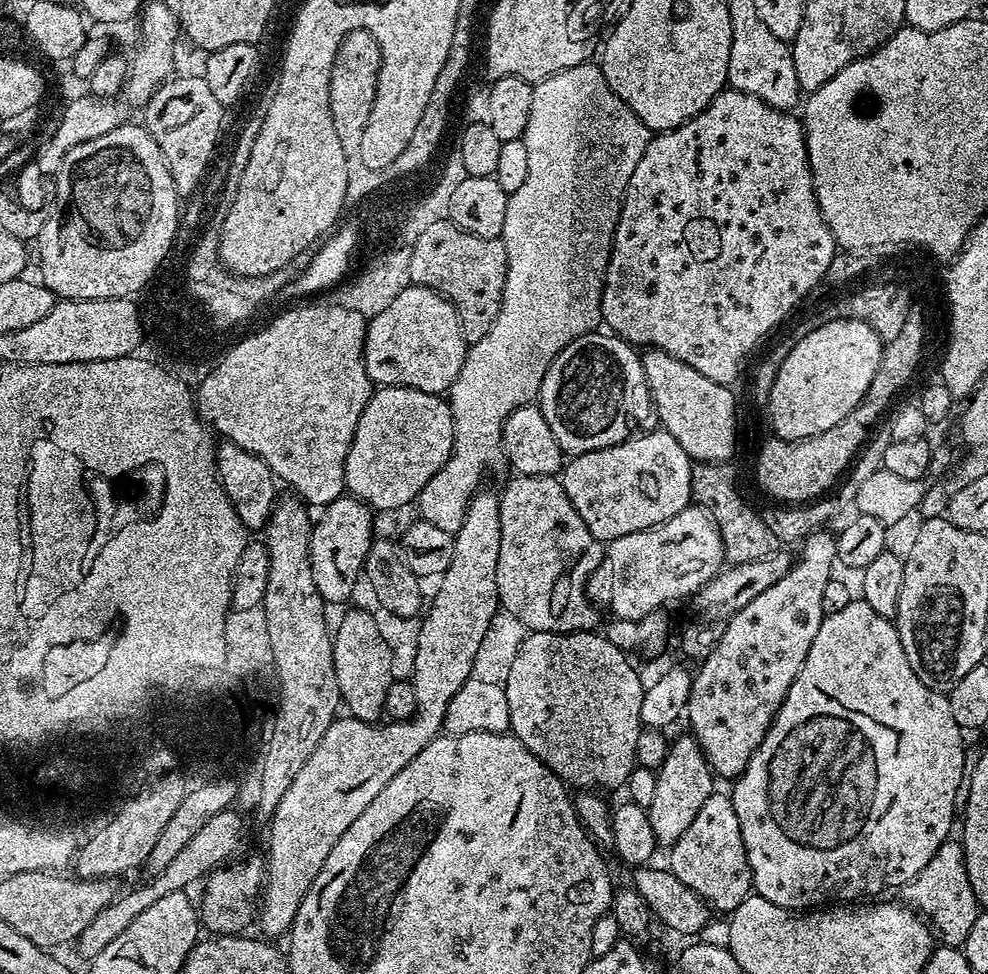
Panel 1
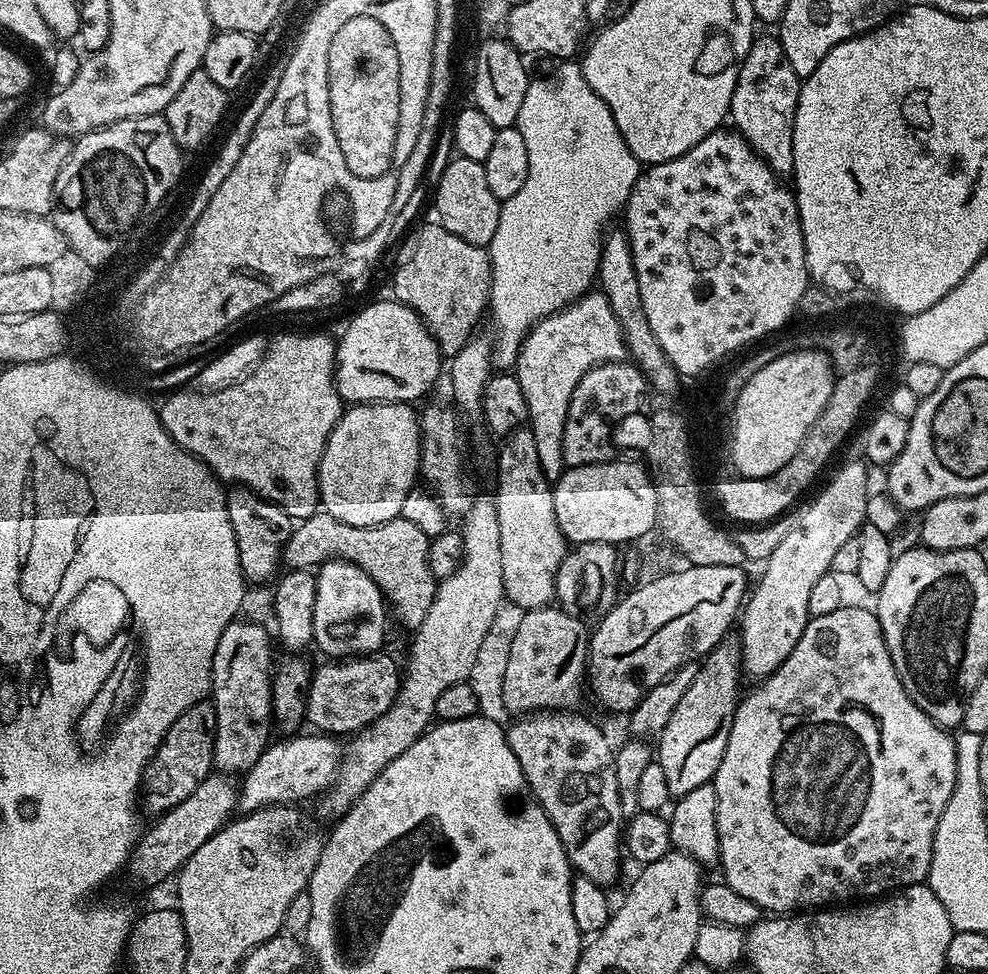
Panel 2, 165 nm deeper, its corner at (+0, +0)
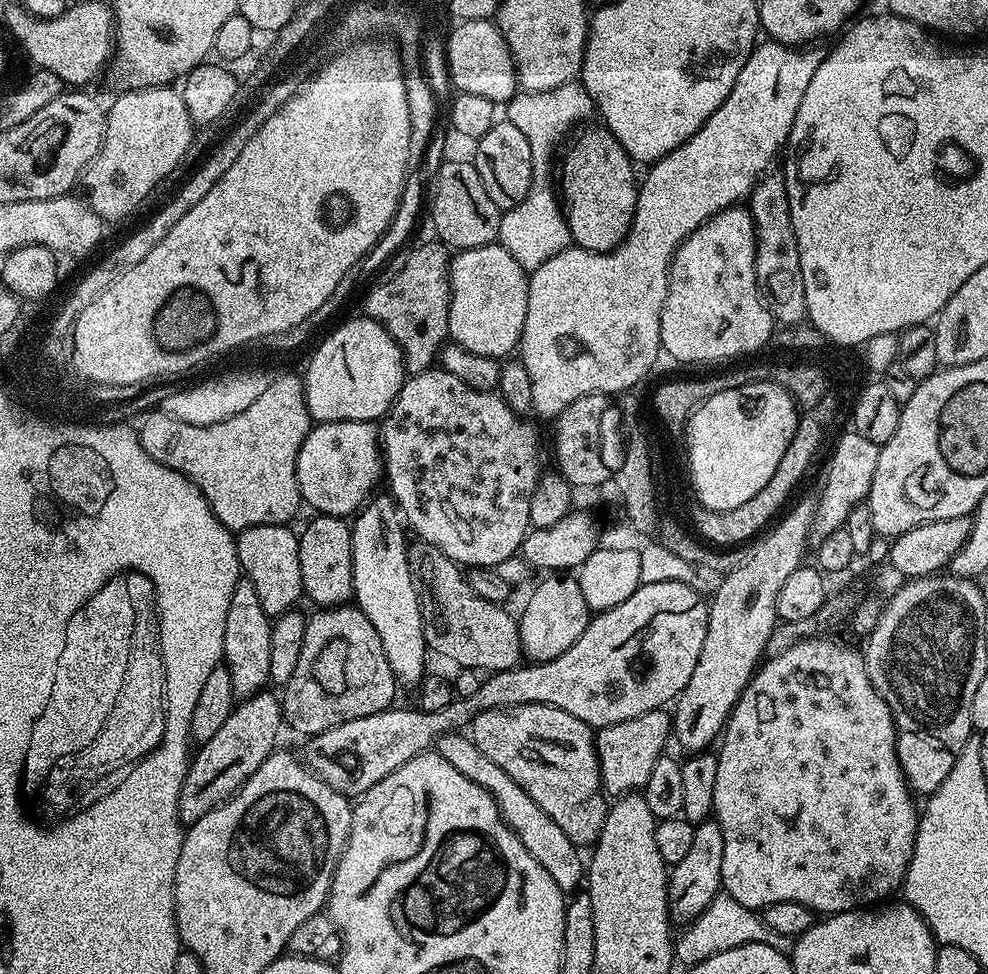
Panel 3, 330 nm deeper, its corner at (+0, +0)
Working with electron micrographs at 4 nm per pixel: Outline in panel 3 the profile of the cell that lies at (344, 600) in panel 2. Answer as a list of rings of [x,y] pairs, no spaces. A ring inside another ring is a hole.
[[[338,516],[311,517],[313,520],[304,528],[304,533],[299,533],[298,562],[302,566],[302,586],[307,599],[312,599],[320,608],[335,608],[344,606],[353,599],[352,587],[354,586],[354,562],[352,561],[352,530],[347,519]]]

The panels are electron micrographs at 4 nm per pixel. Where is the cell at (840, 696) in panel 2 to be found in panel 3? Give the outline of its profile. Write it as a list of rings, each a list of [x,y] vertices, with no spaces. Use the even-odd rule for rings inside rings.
[[[829,634],[829,635],[827,635],[827,636],[816,636],[816,637],[815,637],[815,638],[814,638],[814,639],[812,639],[812,640],[803,640],[803,641],[802,641],[802,642],[798,642],[798,643],[797,643],[797,644],[795,644],[795,645],[794,645],[794,646],[790,646],[790,650],[786,650],[786,651],[785,651],[785,652],[783,652],[783,653],[782,653],[782,654],[778,654],[778,655],[777,655],[777,656],[773,656],[773,657],[771,657],[771,658],[768,658],[768,659],[765,659],[765,660],[764,660],[764,661],[763,661],[763,663],[761,663],[761,664],[760,664],[760,665],[759,665],[759,667],[757,667],[757,669],[756,669],[756,672],[755,672],[755,673],[754,673],[754,674],[753,674],[753,675],[752,675],[752,680],[751,680],[751,682],[750,682],[750,683],[749,683],[749,684],[748,684],[748,685],[747,685],[747,686],[746,686],[746,690],[745,690],[745,691],[744,691],[744,693],[742,693],[742,695],[740,695],[740,697],[739,697],[739,698],[738,698],[738,702],[737,702],[737,703],[736,703],[736,705],[735,705],[735,706],[734,706],[734,710],[733,710],[733,711],[732,711],[732,712],[731,712],[731,713],[730,713],[730,714],[729,714],[729,716],[728,716],[728,723],[727,723],[727,724],[725,724],[725,725],[724,725],[724,731],[723,731],[723,733],[722,733],[722,739],[721,739],[721,740],[720,740],[720,741],[719,741],[719,744],[718,744],[718,749],[719,749],[719,748],[720,748],[720,752],[719,752],[719,751],[718,751],[718,755],[717,755],[717,756],[716,756],[716,761],[717,761],[717,762],[718,762],[718,779],[717,779],[717,780],[715,780],[715,781],[714,781],[714,806],[713,806],[713,807],[712,807],[712,811],[713,811],[713,813],[714,813],[714,819],[715,819],[715,821],[716,821],[716,823],[717,823],[717,824],[719,824],[719,826],[720,826],[720,829],[721,829],[721,830],[722,830],[722,842],[723,842],[723,843],[724,843],[724,849],[723,849],[723,850],[722,850],[722,888],[723,888],[723,891],[724,891],[724,892],[725,892],[725,893],[727,893],[727,895],[729,895],[729,896],[732,896],[732,897],[733,897],[733,898],[734,898],[734,899],[736,899],[736,900],[737,900],[737,901],[738,901],[738,902],[742,902],[742,906],[746,906],[746,907],[747,907],[747,908],[750,908],[750,909],[753,909],[753,910],[762,910],[762,909],[763,909],[763,908],[765,908],[765,907],[766,907],[766,906],[770,906],[770,905],[771,905],[771,904],[773,904],[773,903],[774,903],[774,902],[802,902],[802,906],[806,906],[806,907],[807,907],[807,908],[811,908],[811,909],[812,909],[812,911],[813,911],[813,912],[815,912],[815,913],[817,913],[817,914],[831,914],[831,913],[833,913],[833,912],[851,912],[851,911],[853,911],[853,910],[860,910],[860,909],[863,909],[863,908],[864,908],[864,907],[865,907],[865,906],[872,906],[872,905],[875,905],[875,904],[872,904],[872,903],[874,903],[874,902],[875,902],[875,900],[880,900],[880,899],[881,899],[881,900],[880,900],[880,901],[883,901],[883,900],[884,900],[884,899],[885,899],[885,898],[888,898],[888,897],[884,897],[884,898],[883,898],[883,896],[888,896],[888,895],[890,895],[890,894],[891,894],[891,892],[892,892],[892,891],[894,891],[894,890],[895,890],[895,888],[896,888],[896,891],[897,891],[897,889],[899,889],[899,888],[900,888],[900,887],[901,887],[901,885],[903,885],[903,883],[904,883],[904,875],[905,875],[905,874],[906,874],[906,870],[907,870],[907,869],[908,869],[908,863],[909,863],[909,862],[910,862],[910,858],[911,858],[911,857],[912,857],[912,855],[913,855],[913,854],[914,854],[914,842],[915,842],[915,841],[916,841],[916,825],[917,825],[917,823],[918,823],[918,807],[917,807],[917,808],[916,808],[916,804],[915,804],[915,802],[914,802],[914,801],[912,801],[912,799],[914,799],[914,793],[913,793],[913,791],[912,791],[912,789],[911,789],[911,788],[909,788],[909,786],[908,786],[908,781],[907,781],[907,780],[905,780],[905,778],[904,778],[904,771],[903,771],[903,770],[902,770],[902,766],[901,766],[901,765],[900,765],[900,759],[899,759],[899,758],[898,758],[898,754],[897,754],[897,753],[896,753],[896,723],[895,723],[895,722],[893,722],[893,721],[892,721],[892,711],[891,711],[891,710],[890,710],[890,709],[889,709],[889,708],[888,708],[888,707],[887,707],[887,706],[886,706],[886,702],[885,702],[885,701],[884,701],[884,700],[883,700],[883,699],[882,699],[882,698],[881,698],[881,696],[880,696],[880,695],[878,695],[878,693],[876,693],[876,691],[875,691],[875,690],[874,690],[874,686],[873,686],[873,685],[872,685],[872,683],[871,683],[871,682],[870,682],[870,678],[869,678],[869,677],[868,677],[868,671],[867,671],[867,670],[866,670],[866,666],[865,666],[865,665],[864,665],[864,657],[863,657],[863,655],[861,655],[861,653],[860,653],[860,652],[859,652],[859,651],[857,651],[857,649],[856,649],[856,652],[855,652],[855,650],[854,650],[854,649],[852,649],[852,648],[851,648],[851,646],[850,646],[850,645],[848,645],[848,644],[843,644],[843,642],[842,642],[842,641],[840,641],[840,640],[835,640],[835,639],[836,639],[836,638],[837,638],[837,637],[836,637],[836,636],[835,636],[835,635],[832,635],[832,634]]]

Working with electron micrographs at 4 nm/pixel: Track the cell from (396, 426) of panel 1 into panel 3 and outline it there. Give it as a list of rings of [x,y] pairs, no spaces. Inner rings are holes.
[[[373,421],[317,423],[306,434],[302,450],[298,450],[296,477],[300,499],[321,516],[351,517],[364,507],[373,491],[372,484],[379,480],[381,483],[383,470],[382,436]]]

